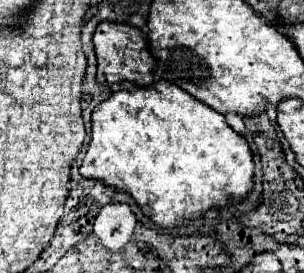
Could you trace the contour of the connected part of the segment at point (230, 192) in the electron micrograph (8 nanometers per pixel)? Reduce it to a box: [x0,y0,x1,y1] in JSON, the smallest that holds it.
[79,81,255,229]

